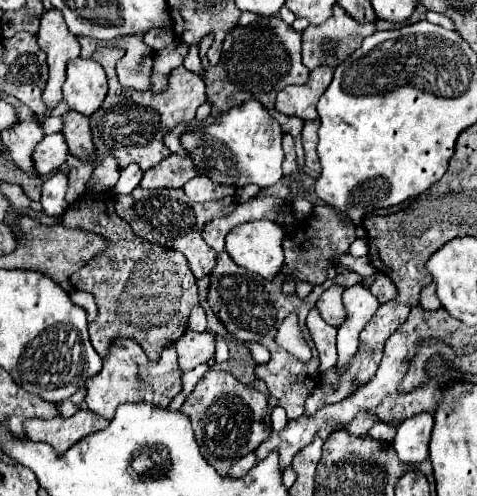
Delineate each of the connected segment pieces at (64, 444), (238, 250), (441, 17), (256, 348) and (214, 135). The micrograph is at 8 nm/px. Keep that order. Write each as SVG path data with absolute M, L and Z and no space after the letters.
M79 410L69 418L61 418L61 416L53 420L31 418L29 422L25 422L25 432L29 440L47 442L53 446L55 452L65 452L81 438L103 430L107 424L109 422L99 414L91 410Z
M267 218L235 226L225 242L233 262L263 278L273 278L283 266L283 230Z
M427 11L426 20L433 24L443 26L448 30L455 30L454 22L444 14L433 12L433 11Z
M249 342L249 350L251 350L251 358L257 364L265 364L269 360L269 350L257 342Z
M243 102L241 106L223 114L203 132L185 132L181 136L181 142L197 164L199 174L207 172L213 182L235 186L257 184L259 188L267 188L283 178L281 136L283 132L279 124L267 114L267 110L259 102Z

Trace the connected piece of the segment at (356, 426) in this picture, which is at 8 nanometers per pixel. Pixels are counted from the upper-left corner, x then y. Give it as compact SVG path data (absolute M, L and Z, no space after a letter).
M357 414L357 418L349 424L347 432L357 434L357 436L365 436L373 424L377 424L377 418L369 418L369 414Z

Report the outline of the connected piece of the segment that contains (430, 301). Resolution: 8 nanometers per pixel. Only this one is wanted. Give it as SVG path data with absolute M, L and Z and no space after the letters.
M435 284L425 286L425 290L421 292L421 308L425 308L425 310L437 310L437 308L441 308L439 298L435 296Z

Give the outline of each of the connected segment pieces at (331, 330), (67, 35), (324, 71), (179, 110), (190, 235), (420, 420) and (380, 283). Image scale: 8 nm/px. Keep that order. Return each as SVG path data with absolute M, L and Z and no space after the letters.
M313 308L307 316L307 328L309 328L309 334L315 342L315 348L319 352L319 358L321 358L321 372L325 372L325 368L329 366L335 366L337 362L337 350L335 350L335 336L337 336L337 328L327 324L319 310Z
M47 10L41 18L41 30L37 32L37 42L41 50L47 54L49 64L49 80L43 92L43 100L47 106L55 106L61 96L61 86L65 82L65 64L71 58L77 58L81 46L77 36L73 36L67 28L67 22L61 10Z
M319 66L311 72L309 82L303 86L287 86L277 94L275 110L285 116L297 116L301 120L317 120L317 100L333 80L329 66Z
M99 48L93 54L93 60L99 62L109 78L109 92L101 104L101 108L89 116L91 132L93 132L93 146L95 146L95 158L93 160L79 160L75 156L67 156L69 166L69 194L67 202L73 202L73 198L85 194L87 180L91 178L93 170L101 164L101 160L111 154L119 168L129 166L131 162L137 162L143 170L149 170L151 166L159 164L165 156L169 156L167 146L163 144L163 136L169 134L177 124L191 122L195 118L195 110L207 100L207 88L203 78L199 78L195 72L179 66L169 72L167 76L167 90L155 94L151 90L137 92L123 88L115 74L115 64L123 58L123 50L119 48Z
M137 186L129 196L117 196L117 214L121 214L121 218L125 218L131 224L133 232L137 232L137 236L153 244L179 250L181 254L185 254L195 278L209 276L217 264L217 254L213 254L213 250L203 240L203 226L213 218L231 214L235 206L237 206L237 200L233 196L225 196L221 200L203 202L203 204L189 202L183 188L145 190Z
M421 412L413 418L407 418L393 438L393 450L397 452L401 462L419 464L429 458L429 436L433 428L433 416L429 412Z
M379 274L375 280L373 280L373 284L371 284L371 294L383 304L383 302L389 302L389 300L393 300L395 298L395 284L391 282L391 278L389 276L385 276L385 274Z

